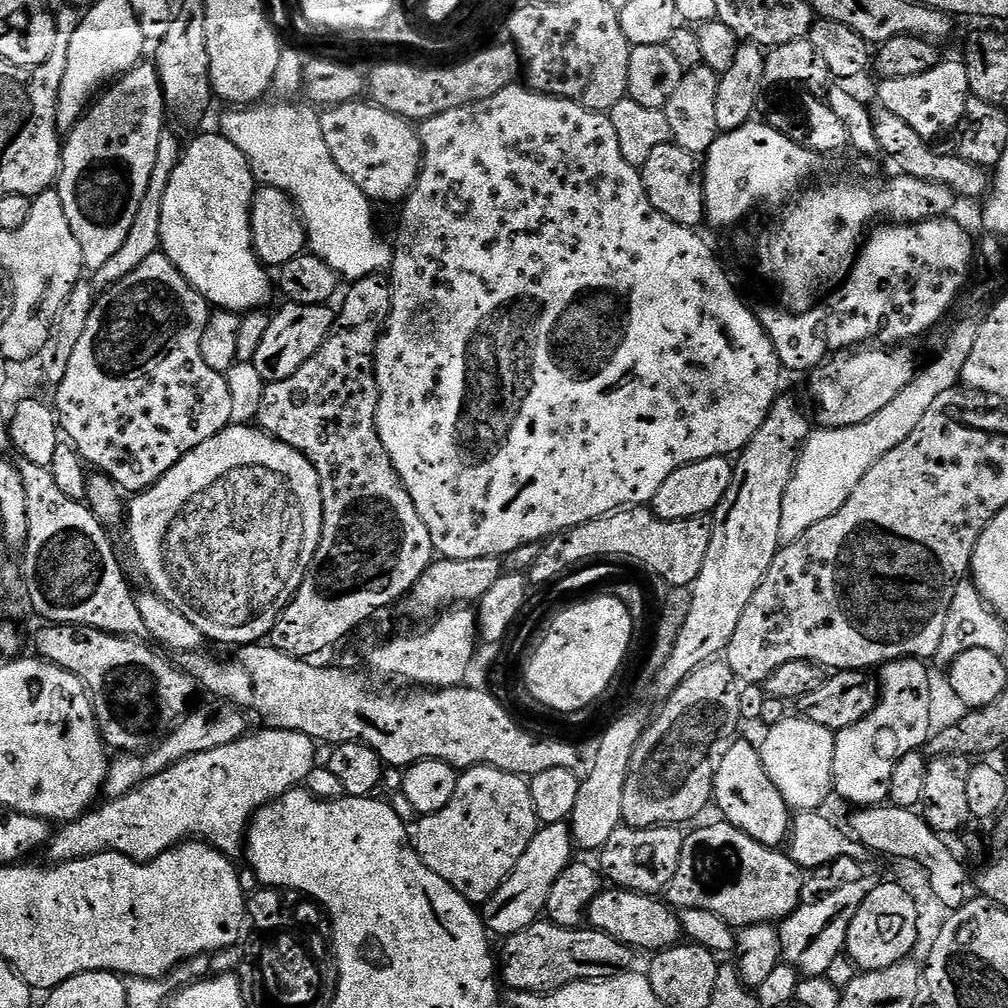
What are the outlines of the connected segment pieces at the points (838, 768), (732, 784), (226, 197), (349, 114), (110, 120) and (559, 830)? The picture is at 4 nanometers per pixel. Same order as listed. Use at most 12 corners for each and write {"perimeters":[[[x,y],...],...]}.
{"perimeters":[[[889,660],[874,710],[836,733],[832,787],[888,800],[934,731],[923,660]],[[724,749],[712,795],[721,817],[775,849],[793,813],[760,749]],[[225,136],[183,149],[160,246],[213,309],[274,296],[258,181]],[[352,100],[319,113],[330,158],[369,200],[422,167],[409,120]],[[156,65],[67,133],[58,191],[85,269],[126,242],[166,135]],[[567,823],[537,827],[510,878],[483,905],[507,938],[545,915],[573,863]]]}

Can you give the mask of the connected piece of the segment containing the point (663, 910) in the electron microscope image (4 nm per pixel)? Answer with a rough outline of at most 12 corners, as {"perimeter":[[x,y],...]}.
{"perimeter":[[615,886],[590,902],[586,920],[648,954],[685,939],[660,896]]}

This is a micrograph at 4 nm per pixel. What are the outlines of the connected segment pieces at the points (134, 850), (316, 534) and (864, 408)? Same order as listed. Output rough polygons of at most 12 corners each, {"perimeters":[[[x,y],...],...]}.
{"perimeters":[[[267,726],[61,823],[47,861],[241,855],[318,744]],[[232,424],[126,504],[147,587],[263,641],[322,534],[301,452]],[[908,346],[837,352],[807,377],[822,428],[874,418],[918,371]]]}

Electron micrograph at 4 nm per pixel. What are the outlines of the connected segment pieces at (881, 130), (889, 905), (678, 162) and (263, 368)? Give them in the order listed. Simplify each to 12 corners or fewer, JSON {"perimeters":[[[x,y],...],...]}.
{"perimeters":[[[871,109],[880,152],[905,176],[983,197],[990,176],[958,154],[935,152],[918,130]],[[877,883],[850,922],[846,954],[873,972],[907,960],[920,912]],[[674,142],[642,169],[644,189],[670,222],[705,223],[704,165]],[[323,304],[271,313],[251,362],[270,384],[290,378],[334,327]]]}

